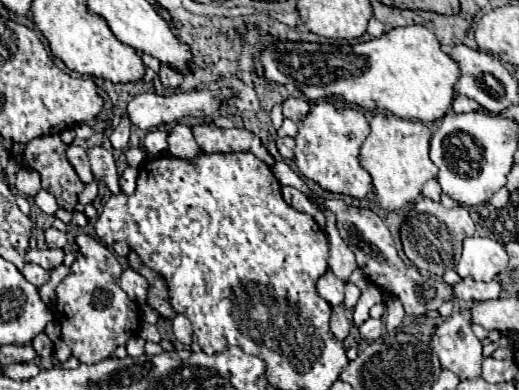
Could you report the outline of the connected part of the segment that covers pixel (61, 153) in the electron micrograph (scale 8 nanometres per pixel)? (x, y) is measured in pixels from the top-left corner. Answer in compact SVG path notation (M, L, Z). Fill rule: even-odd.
M40 136L26 144L22 164L40 172L42 188L54 194L60 208L72 212L84 184L66 158L66 144L60 136Z

